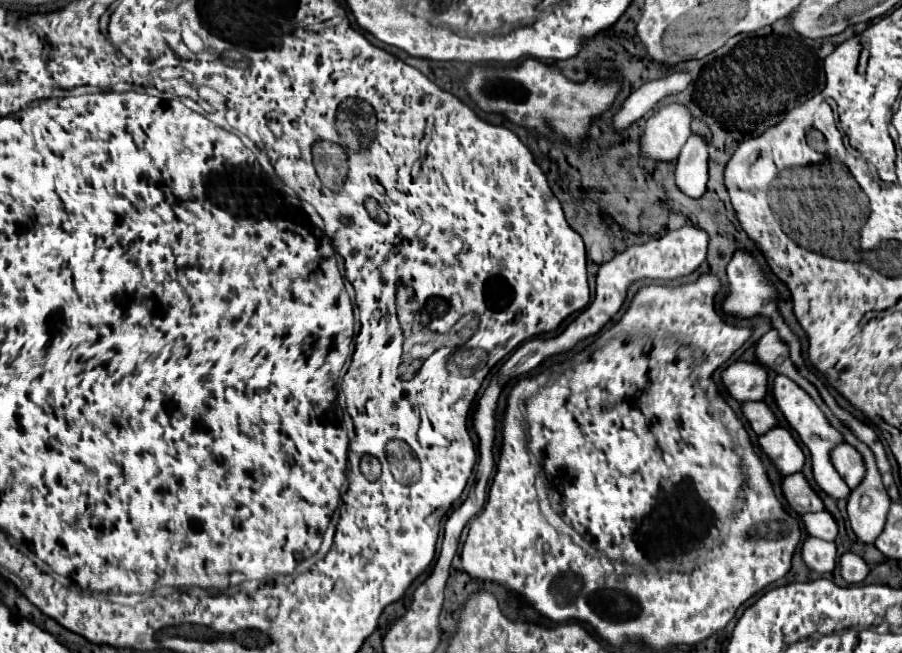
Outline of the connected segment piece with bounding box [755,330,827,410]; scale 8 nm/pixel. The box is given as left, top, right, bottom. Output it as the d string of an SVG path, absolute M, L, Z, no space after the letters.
M769 330L757 344L755 344L755 358L761 366L771 368L775 374L783 374L791 380L795 380L795 384L799 384L817 404L821 410L827 410L821 396L817 396L817 388L805 380L803 376L799 376L799 372L795 370L791 358L789 358L789 348L779 340L779 334L775 330Z

